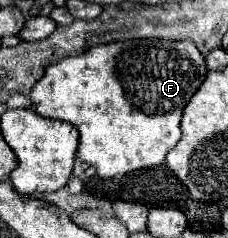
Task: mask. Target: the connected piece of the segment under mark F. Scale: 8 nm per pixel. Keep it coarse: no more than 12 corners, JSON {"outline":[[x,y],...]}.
{"outline":[[188,41],[90,47],[32,89],[112,179],[156,167],[206,77]]}

